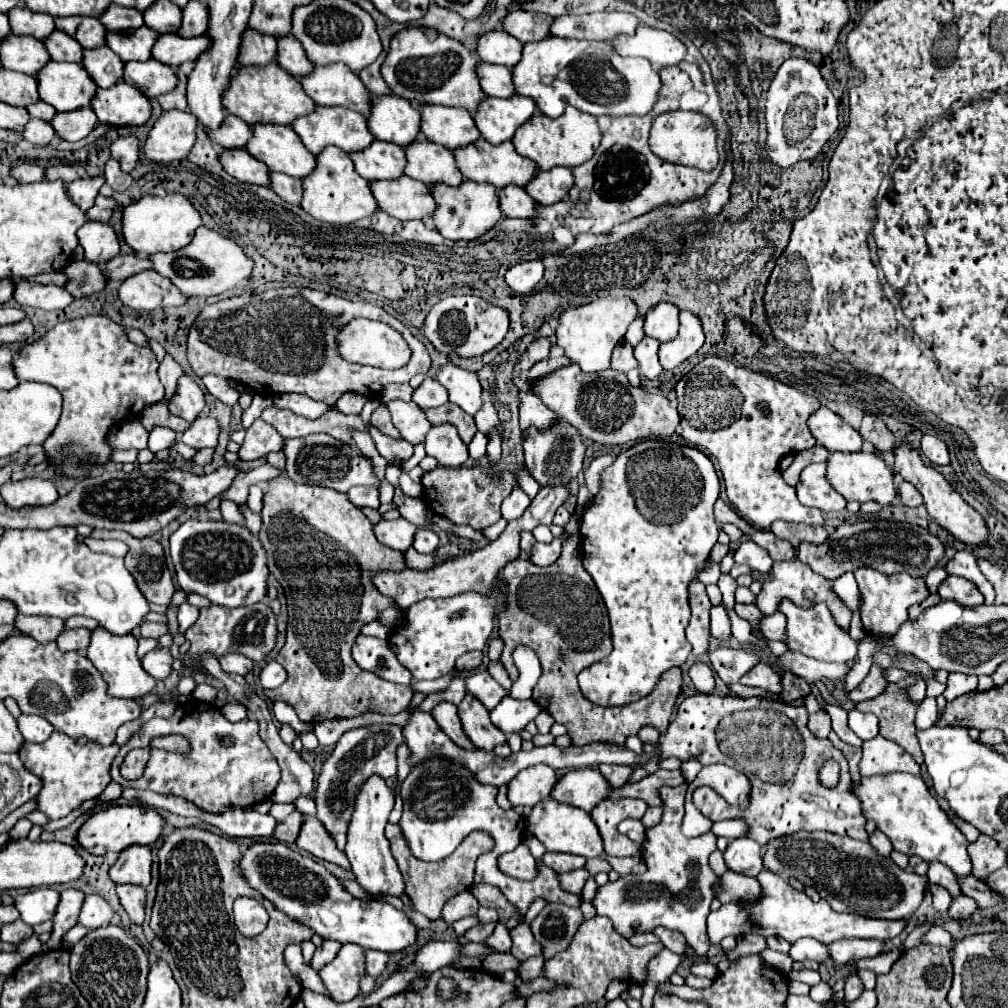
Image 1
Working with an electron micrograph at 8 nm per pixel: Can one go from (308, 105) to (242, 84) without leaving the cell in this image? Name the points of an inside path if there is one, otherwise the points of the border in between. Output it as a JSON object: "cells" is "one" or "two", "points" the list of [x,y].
{"cells":"one","points":[[266,101]]}

